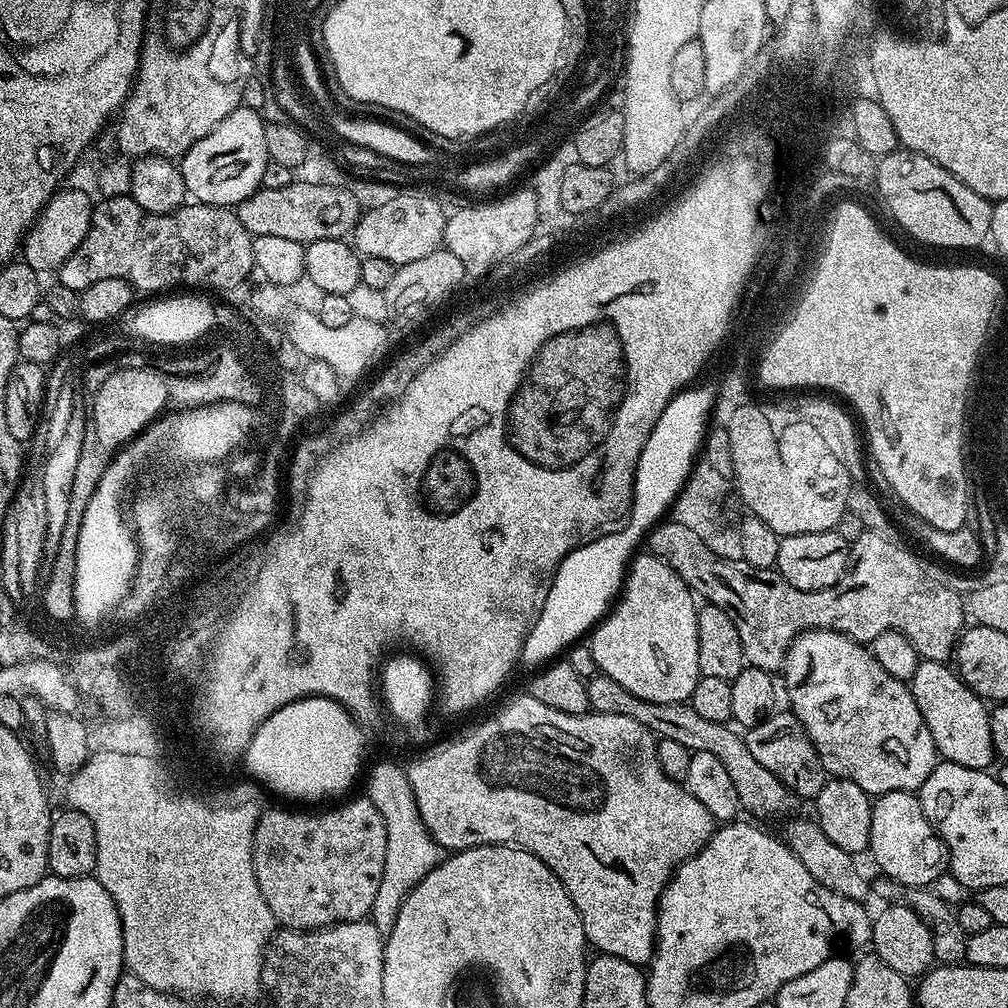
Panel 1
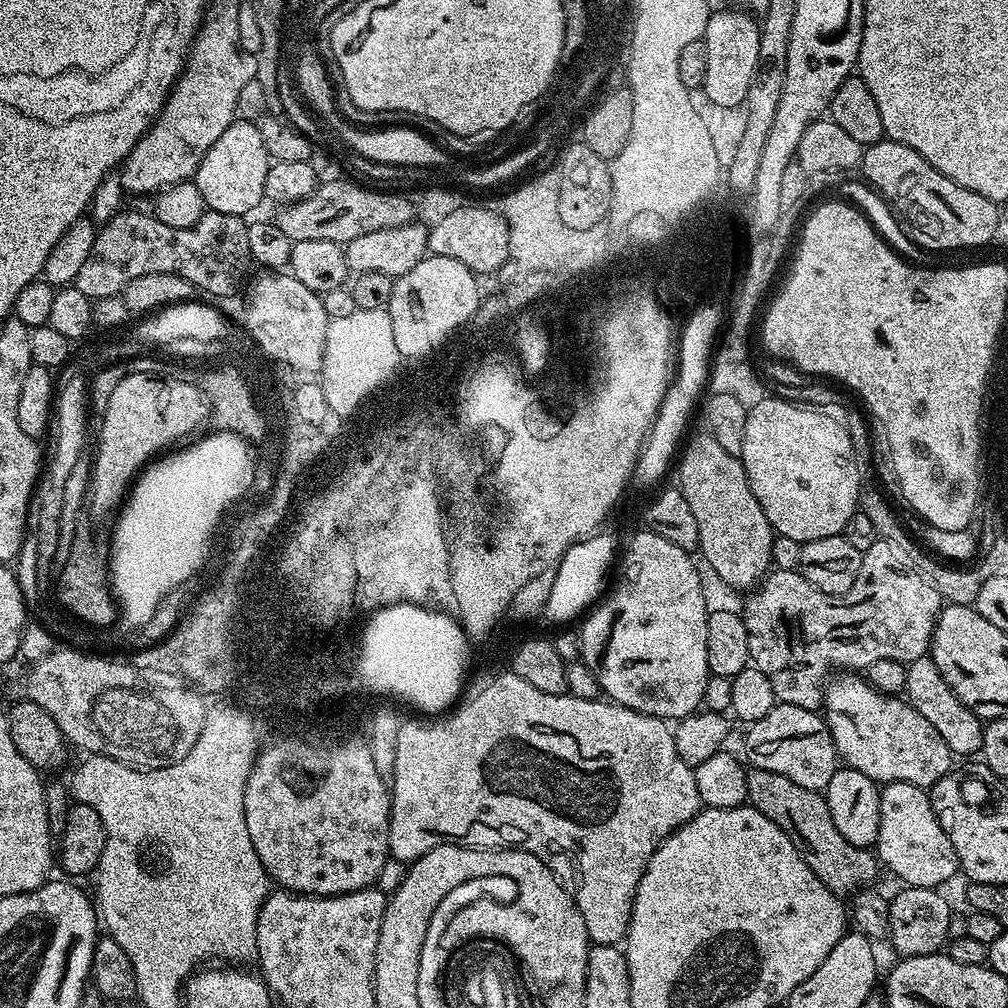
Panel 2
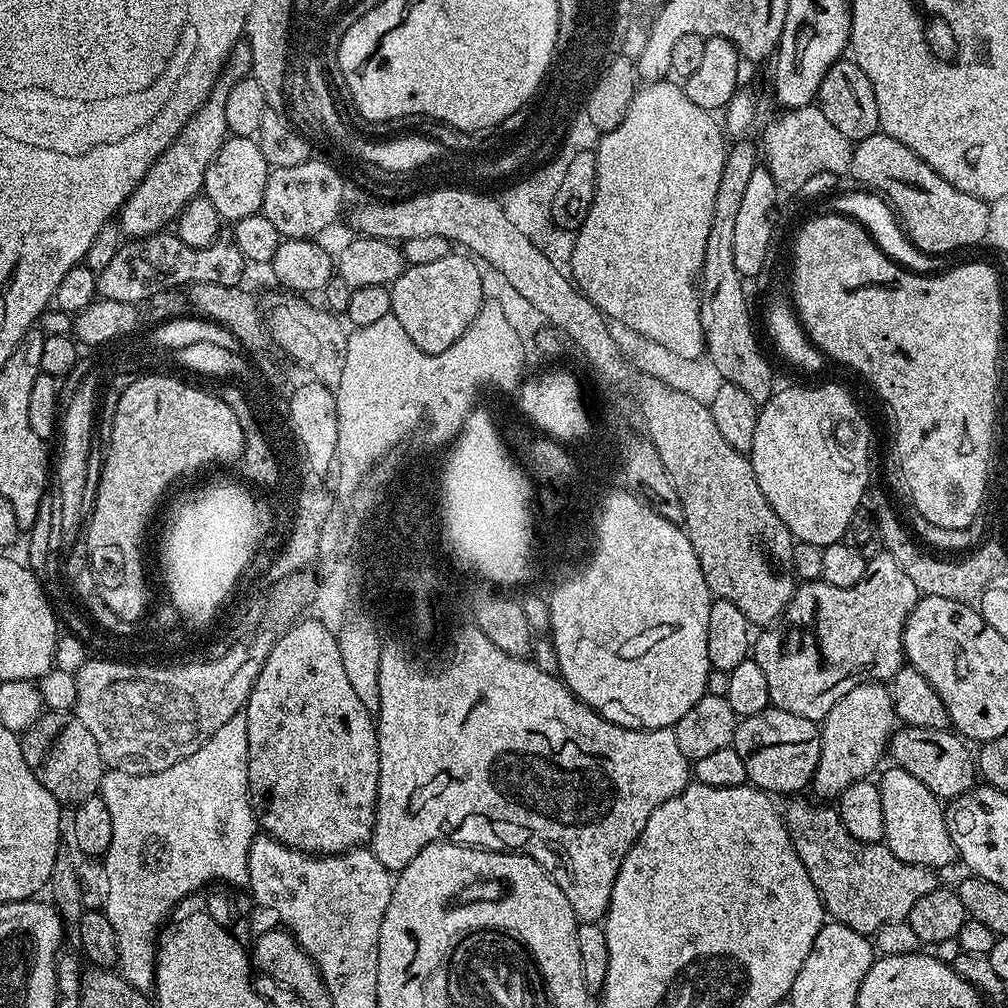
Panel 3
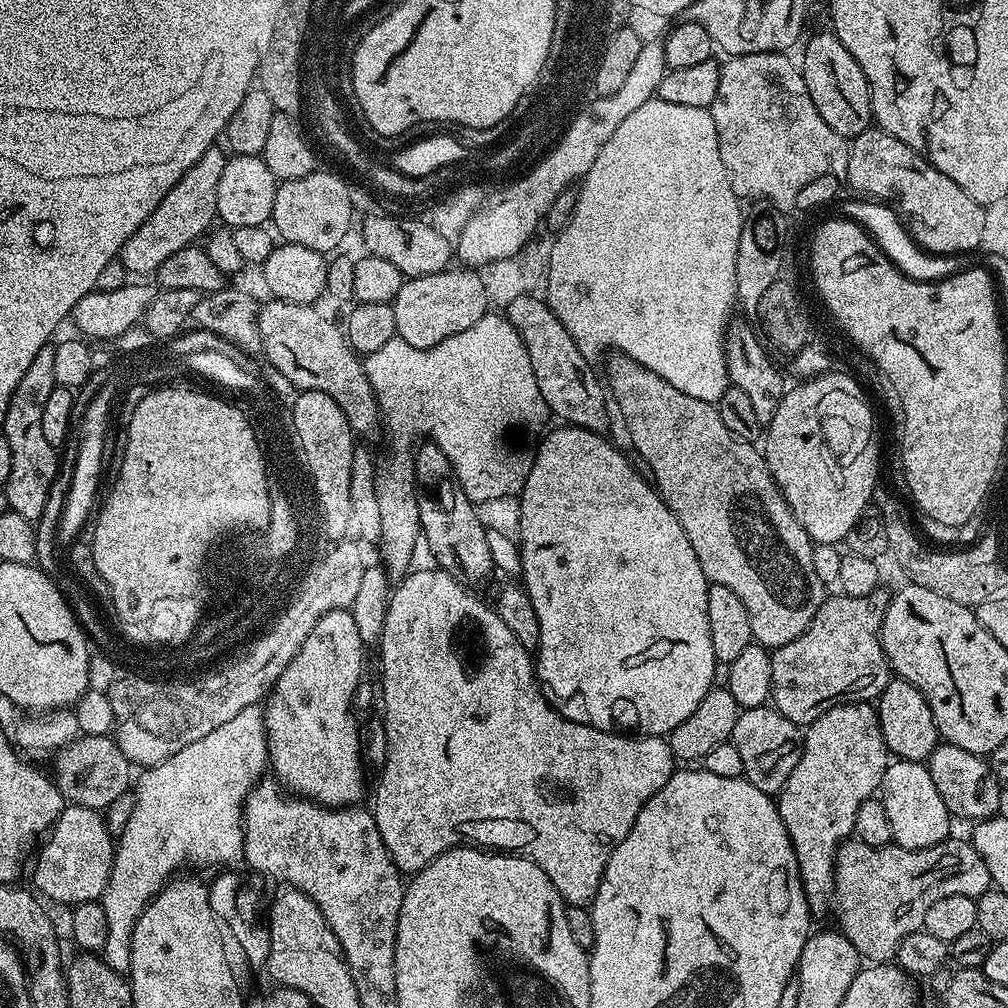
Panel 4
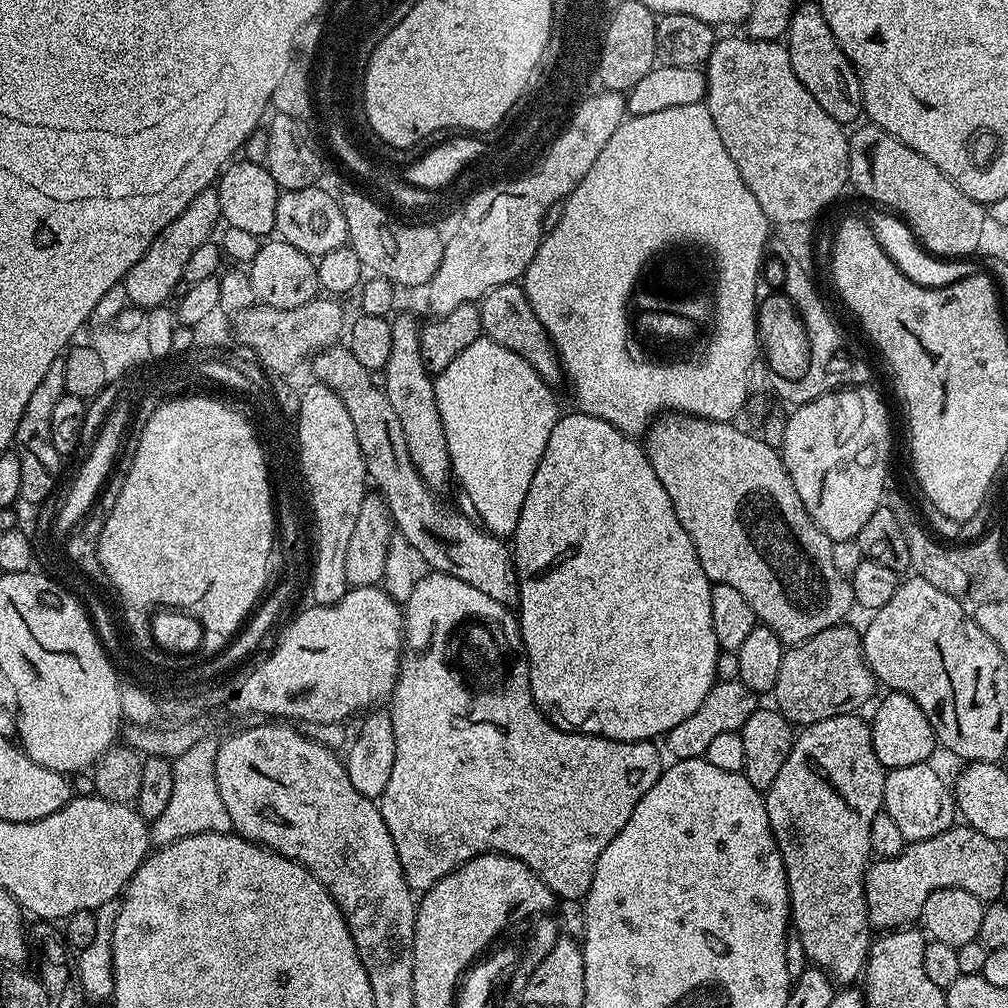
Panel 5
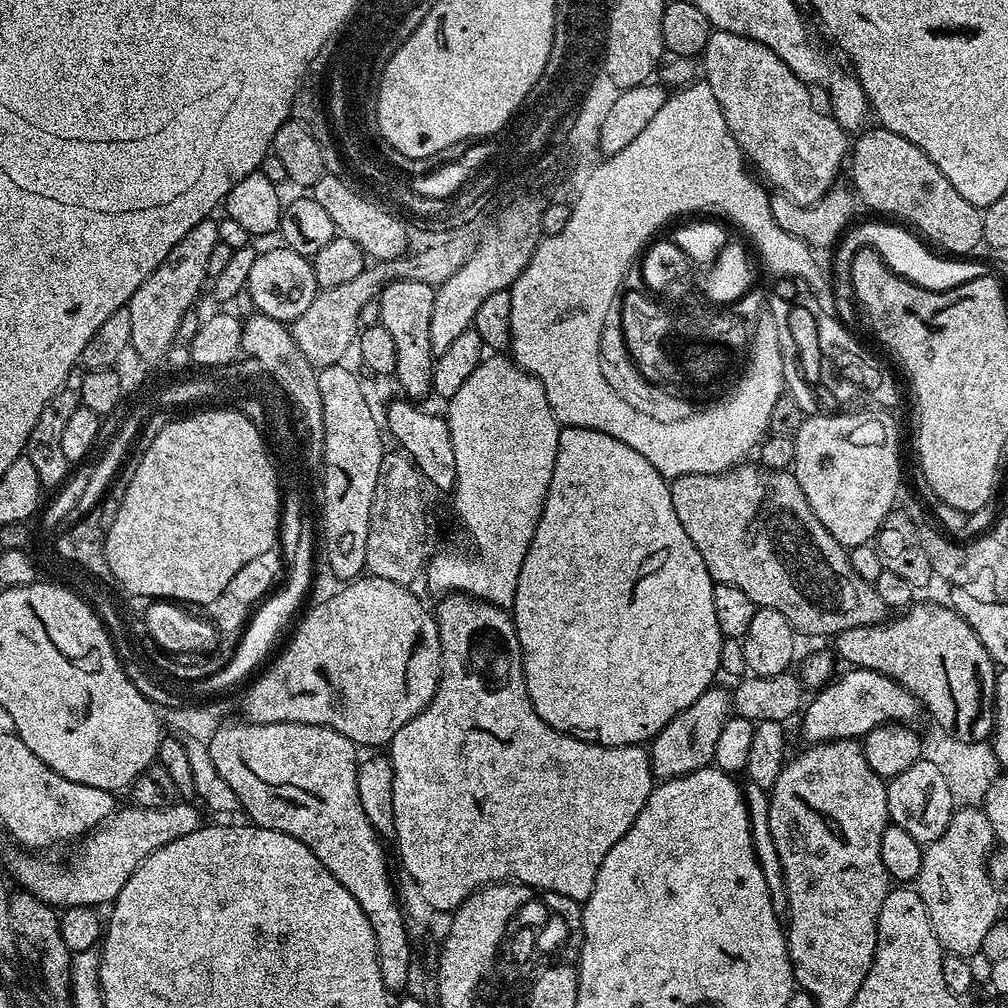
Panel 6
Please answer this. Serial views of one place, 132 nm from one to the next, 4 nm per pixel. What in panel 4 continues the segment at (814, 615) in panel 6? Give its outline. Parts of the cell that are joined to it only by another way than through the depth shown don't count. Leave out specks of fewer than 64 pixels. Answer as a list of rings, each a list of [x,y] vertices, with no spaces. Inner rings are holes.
[[[617,355],[615,359],[616,361],[608,368],[608,380],[606,376],[611,399],[614,401],[615,407],[616,404],[620,407],[624,428],[628,431],[628,436],[632,439],[637,454],[648,463],[647,471],[650,476],[650,471],[652,471],[651,479],[654,481],[656,491],[660,493],[660,497],[666,502],[666,506],[672,511],[674,518],[678,518],[678,526],[682,526],[682,530],[686,530],[686,538],[690,538],[690,546],[694,546],[694,554],[698,554],[698,566],[702,566],[702,574],[708,579],[709,584],[727,586],[741,600],[742,606],[746,606],[746,614],[750,614],[750,630],[755,643],[766,649],[775,650],[786,646],[786,642],[794,642],[794,638],[798,638],[804,633],[806,626],[810,626],[814,614],[824,605],[826,586],[814,571],[814,550],[812,549],[814,542],[806,534],[802,522],[798,522],[798,518],[794,518],[786,498],[770,474],[768,463],[764,461],[763,451],[755,443],[737,440],[732,436],[730,430],[726,430],[726,426],[722,423],[720,409],[716,404],[707,404],[698,398],[690,398],[690,394],[682,394],[682,390],[674,390],[674,386],[670,386],[670,382],[666,382],[666,378],[658,378],[658,374],[646,370],[646,366],[642,366],[629,356]]]

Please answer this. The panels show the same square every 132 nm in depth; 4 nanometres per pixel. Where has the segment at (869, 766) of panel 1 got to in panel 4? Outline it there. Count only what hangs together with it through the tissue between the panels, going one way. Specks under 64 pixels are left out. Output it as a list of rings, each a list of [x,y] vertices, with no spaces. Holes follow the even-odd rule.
[[[941,742],[936,745],[926,763],[930,770],[930,778],[934,778],[934,786],[938,786],[938,794],[942,794],[942,802],[946,802],[953,817],[961,816],[964,820],[979,822],[1001,811],[1002,785],[996,779],[992,765],[985,757],[975,756],[970,754],[970,750],[962,750],[953,744]]]

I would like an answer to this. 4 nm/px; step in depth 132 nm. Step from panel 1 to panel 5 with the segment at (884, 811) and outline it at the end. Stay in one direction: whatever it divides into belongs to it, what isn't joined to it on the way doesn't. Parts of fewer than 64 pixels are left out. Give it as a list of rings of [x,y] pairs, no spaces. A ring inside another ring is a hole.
[[[931,763],[887,769],[884,778],[883,811],[894,818],[906,842],[925,840],[953,827],[957,819],[956,798],[953,789],[932,769]]]

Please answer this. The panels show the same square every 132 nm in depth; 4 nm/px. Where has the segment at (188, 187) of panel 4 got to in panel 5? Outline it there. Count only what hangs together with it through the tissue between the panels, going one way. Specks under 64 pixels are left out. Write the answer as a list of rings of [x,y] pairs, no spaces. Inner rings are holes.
[[[210,187],[205,192],[197,194],[186,206],[186,210],[182,210],[182,214],[174,218],[174,222],[167,224],[156,235],[146,254],[142,254],[142,258],[138,258],[138,262],[134,262],[132,269],[124,275],[122,283],[129,301],[143,310],[163,305],[167,301],[167,296],[172,291],[177,291],[176,283],[179,285],[183,281],[184,271],[194,250],[209,243],[211,236],[208,235],[215,230],[216,223],[219,225],[221,220],[219,191],[215,187]]]

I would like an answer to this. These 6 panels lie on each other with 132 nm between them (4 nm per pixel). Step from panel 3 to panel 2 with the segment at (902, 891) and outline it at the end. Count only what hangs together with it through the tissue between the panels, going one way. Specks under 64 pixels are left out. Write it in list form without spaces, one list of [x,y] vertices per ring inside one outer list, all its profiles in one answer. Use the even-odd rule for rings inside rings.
[[[749,767],[747,774],[747,803],[766,814],[766,818],[770,818],[770,822],[774,822],[790,842],[794,842],[806,866],[818,874],[820,881],[834,895],[848,898],[875,885],[872,883],[876,880],[877,857],[869,849],[854,846],[838,834],[838,826],[834,826],[834,818],[830,818],[828,804],[821,793],[806,790],[806,786],[798,786],[798,782],[790,782],[790,778],[782,778],[782,774],[774,774],[770,770]]]

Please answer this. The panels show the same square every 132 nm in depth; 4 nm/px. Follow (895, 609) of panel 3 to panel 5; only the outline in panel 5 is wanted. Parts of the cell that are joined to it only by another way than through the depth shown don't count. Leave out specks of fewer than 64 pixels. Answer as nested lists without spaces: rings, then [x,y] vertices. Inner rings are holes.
[[[847,623],[835,624],[785,651],[774,689],[774,704],[789,724],[807,726],[826,718],[847,716],[860,710],[856,708],[875,694],[878,681],[864,657],[861,633],[848,627]]]

